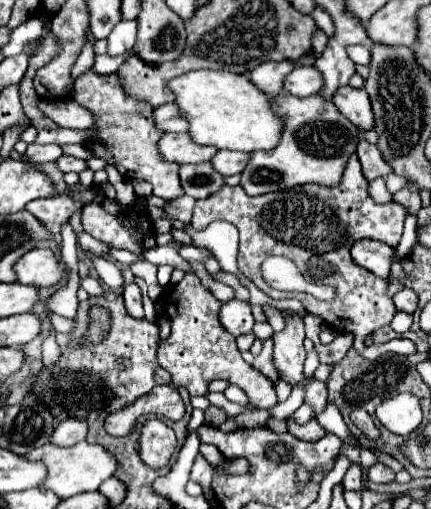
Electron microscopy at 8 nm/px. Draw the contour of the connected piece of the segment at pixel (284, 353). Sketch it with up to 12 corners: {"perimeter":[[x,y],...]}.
{"perimeter":[[287,311],[287,327],[273,335],[275,367],[291,387],[305,381],[305,327]]}

